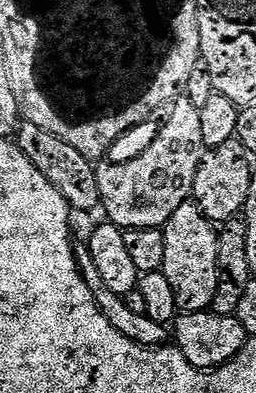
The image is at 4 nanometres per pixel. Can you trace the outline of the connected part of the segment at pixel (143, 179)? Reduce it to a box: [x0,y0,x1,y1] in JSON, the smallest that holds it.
[97,96,206,231]

